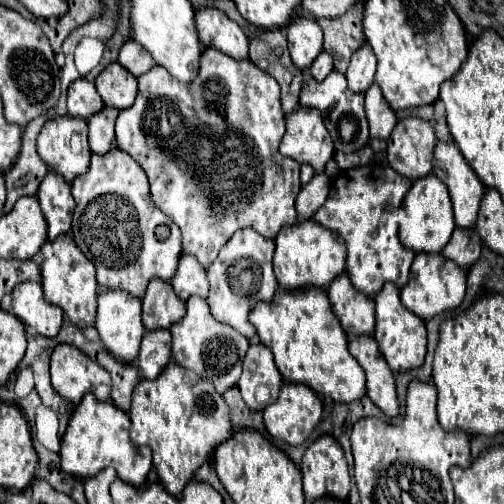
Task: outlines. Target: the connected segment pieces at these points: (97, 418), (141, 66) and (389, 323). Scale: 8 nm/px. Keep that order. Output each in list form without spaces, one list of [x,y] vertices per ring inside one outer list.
[[[86,394],[78,408],[74,410],[66,434],[62,438],[62,448],[60,448],[60,458],[62,458],[62,468],[68,474],[74,476],[84,476],[90,478],[96,472],[112,466],[118,472],[118,478],[132,484],[140,486],[146,480],[146,474],[152,466],[152,452],[150,448],[138,448],[130,440],[130,418],[124,410],[114,406],[112,402],[102,402],[92,394]]]
[[[128,40],[122,48],[120,48],[120,54],[118,54],[118,62],[130,72],[134,74],[136,78],[146,74],[152,66],[154,66],[154,60],[152,56],[148,56],[148,52],[136,44],[134,40]]]
[[[384,284],[384,288],[376,294],[376,330],[374,340],[378,342],[380,352],[384,354],[392,372],[404,372],[410,368],[418,368],[426,356],[426,326],[416,314],[408,312],[400,304],[400,290],[394,284]]]

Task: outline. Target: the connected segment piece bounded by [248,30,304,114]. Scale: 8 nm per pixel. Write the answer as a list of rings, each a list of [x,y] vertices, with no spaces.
[[[266,30],[262,32],[262,36],[252,38],[248,48],[248,58],[280,84],[284,112],[288,114],[294,108],[298,108],[298,94],[300,94],[300,84],[304,82],[304,72],[292,64],[284,32]]]

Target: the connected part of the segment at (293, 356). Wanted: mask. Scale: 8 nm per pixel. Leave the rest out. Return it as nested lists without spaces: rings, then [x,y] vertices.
[[[278,288],[272,300],[258,302],[252,308],[250,324],[256,328],[260,342],[274,352],[276,368],[288,382],[306,384],[336,402],[354,402],[366,394],[364,370],[348,352],[348,338],[332,314],[324,290],[304,288],[290,292]]]

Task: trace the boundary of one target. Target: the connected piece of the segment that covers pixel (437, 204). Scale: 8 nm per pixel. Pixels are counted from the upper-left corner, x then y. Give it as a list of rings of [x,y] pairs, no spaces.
[[[434,174],[418,178],[412,182],[410,190],[406,192],[402,210],[406,214],[406,220],[400,220],[400,228],[398,228],[400,242],[416,254],[420,252],[441,253],[444,244],[448,244],[448,240],[452,236],[452,230],[456,228],[448,188]]]

